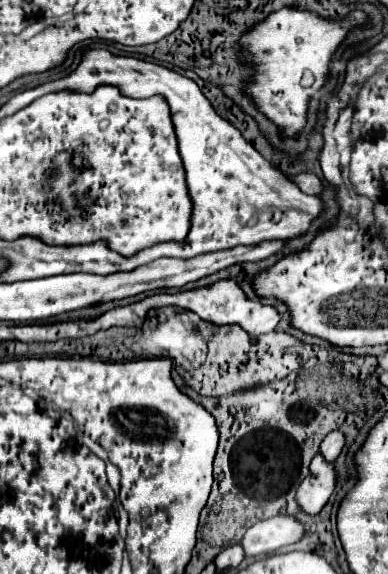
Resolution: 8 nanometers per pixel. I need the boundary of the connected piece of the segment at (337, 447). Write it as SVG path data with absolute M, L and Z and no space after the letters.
M332 431L332 433L320 443L318 453L320 453L324 459L334 461L334 459L340 455L342 447L344 447L344 435L342 435L340 431Z

